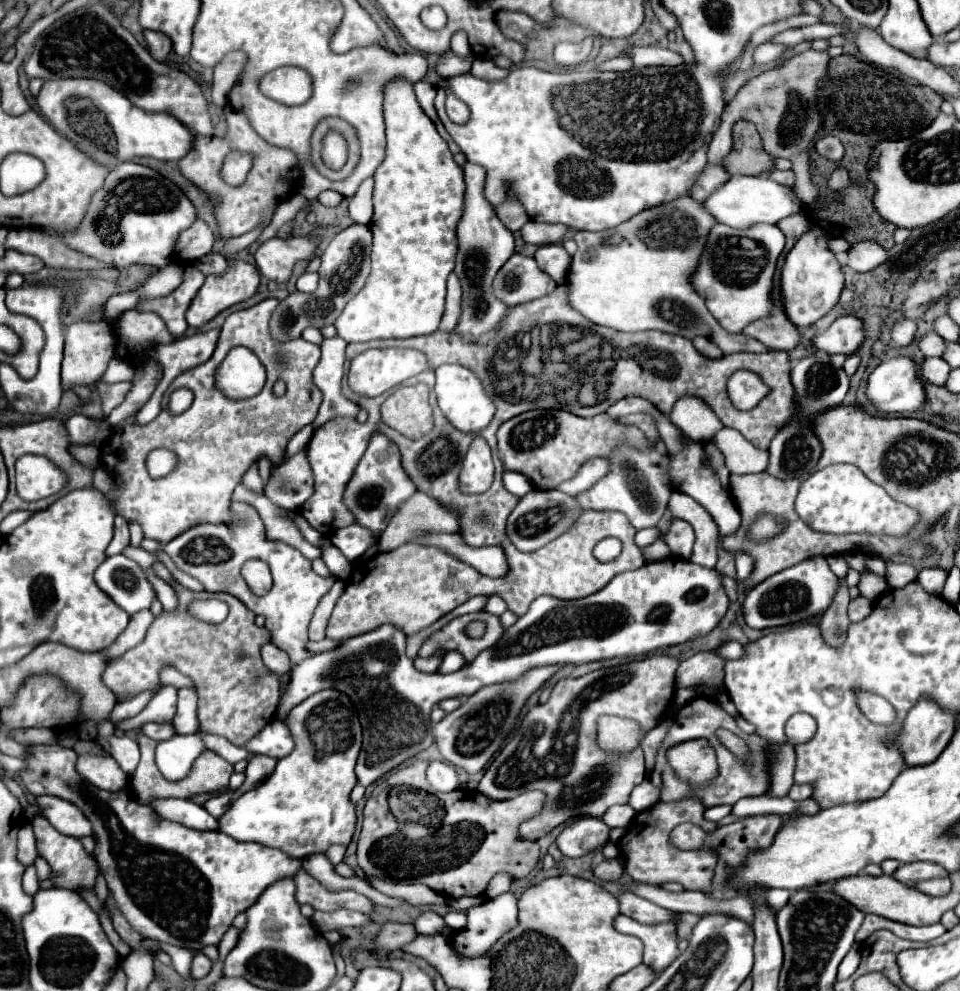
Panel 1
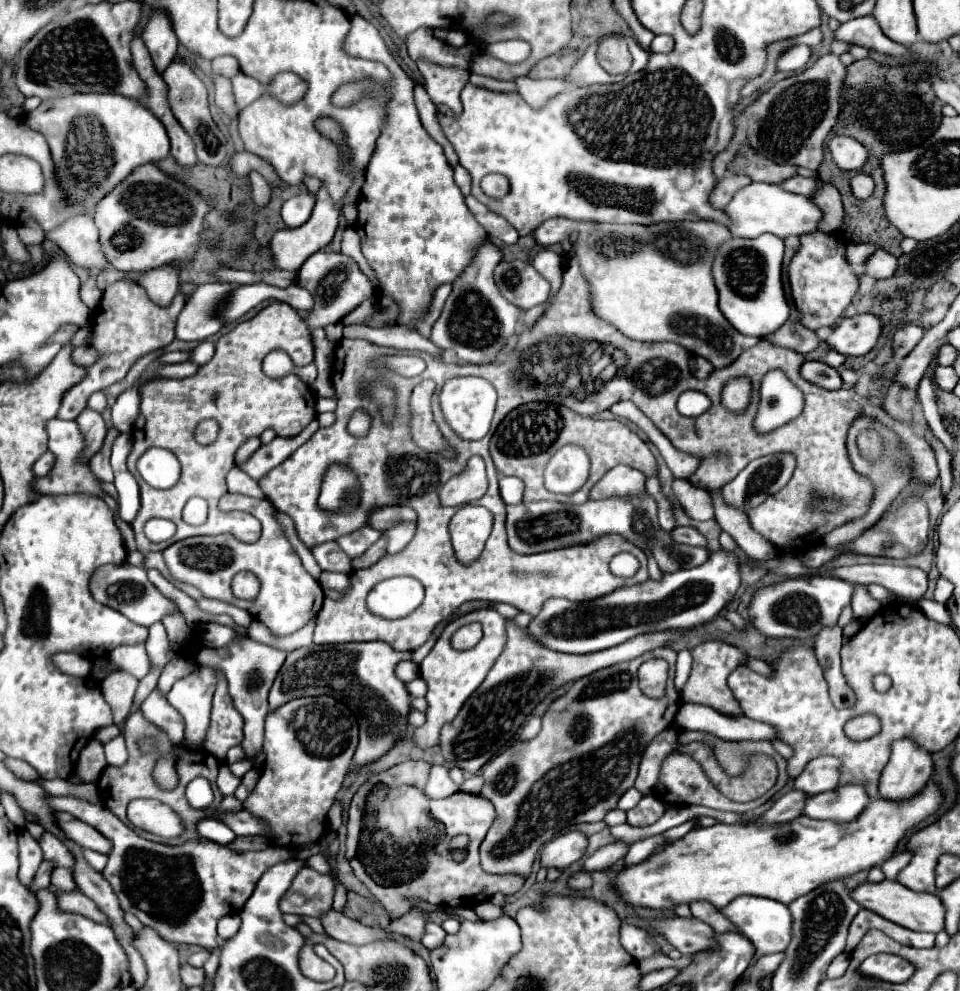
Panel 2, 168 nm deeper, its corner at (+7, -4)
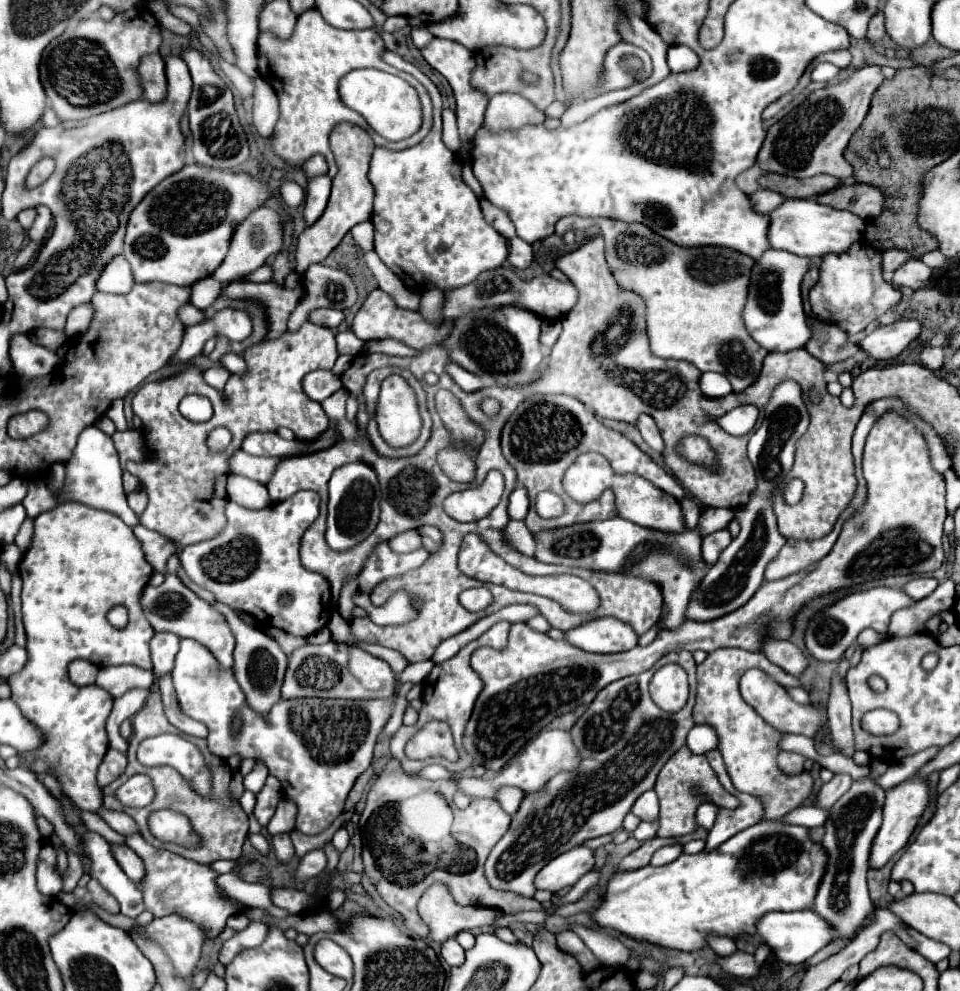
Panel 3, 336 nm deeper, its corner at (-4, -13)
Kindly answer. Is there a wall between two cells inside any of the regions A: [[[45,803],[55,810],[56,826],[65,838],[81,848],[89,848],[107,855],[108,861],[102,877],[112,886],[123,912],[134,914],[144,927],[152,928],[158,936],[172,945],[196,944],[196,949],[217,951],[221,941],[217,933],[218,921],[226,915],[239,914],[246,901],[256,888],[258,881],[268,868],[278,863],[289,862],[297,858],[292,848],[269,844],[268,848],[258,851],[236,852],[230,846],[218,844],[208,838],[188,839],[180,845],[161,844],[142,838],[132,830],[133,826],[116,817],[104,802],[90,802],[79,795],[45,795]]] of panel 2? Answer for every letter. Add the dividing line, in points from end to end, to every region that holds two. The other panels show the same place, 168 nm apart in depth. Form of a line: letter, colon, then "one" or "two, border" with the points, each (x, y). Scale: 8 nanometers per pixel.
A: two, border (55, 812), (68, 811), (74, 817), (92, 825), (110, 843), (107, 855)

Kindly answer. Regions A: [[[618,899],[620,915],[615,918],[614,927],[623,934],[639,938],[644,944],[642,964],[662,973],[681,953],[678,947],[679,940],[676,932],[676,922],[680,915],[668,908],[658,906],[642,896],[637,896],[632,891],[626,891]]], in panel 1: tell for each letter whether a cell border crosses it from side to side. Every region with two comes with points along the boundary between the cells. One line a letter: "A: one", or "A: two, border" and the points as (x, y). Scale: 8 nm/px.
A: two, border (620, 915), (623, 914), (641, 923), (648, 924), (669, 920), (676, 921)

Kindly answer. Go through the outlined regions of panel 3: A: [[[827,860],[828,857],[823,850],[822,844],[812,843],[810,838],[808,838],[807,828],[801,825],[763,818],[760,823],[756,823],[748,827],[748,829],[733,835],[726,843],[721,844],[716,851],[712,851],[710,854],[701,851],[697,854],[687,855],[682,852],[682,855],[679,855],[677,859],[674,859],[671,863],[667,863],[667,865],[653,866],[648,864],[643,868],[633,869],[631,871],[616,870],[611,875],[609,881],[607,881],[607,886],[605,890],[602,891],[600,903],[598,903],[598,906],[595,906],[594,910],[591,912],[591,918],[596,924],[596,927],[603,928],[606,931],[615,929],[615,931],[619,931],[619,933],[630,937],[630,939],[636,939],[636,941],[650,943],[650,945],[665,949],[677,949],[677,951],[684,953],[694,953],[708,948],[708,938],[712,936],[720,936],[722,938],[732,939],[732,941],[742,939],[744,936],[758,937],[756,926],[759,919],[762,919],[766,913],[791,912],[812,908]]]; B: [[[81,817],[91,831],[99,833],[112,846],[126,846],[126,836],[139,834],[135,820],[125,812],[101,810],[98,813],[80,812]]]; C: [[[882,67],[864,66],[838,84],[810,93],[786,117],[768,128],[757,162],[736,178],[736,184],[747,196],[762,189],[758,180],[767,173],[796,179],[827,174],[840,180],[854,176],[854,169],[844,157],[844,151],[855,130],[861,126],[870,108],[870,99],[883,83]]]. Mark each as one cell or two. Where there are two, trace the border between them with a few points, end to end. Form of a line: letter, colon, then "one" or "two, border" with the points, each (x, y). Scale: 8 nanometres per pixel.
A: one
B: two, border (97, 813), (111, 826), (124, 837)
C: one

